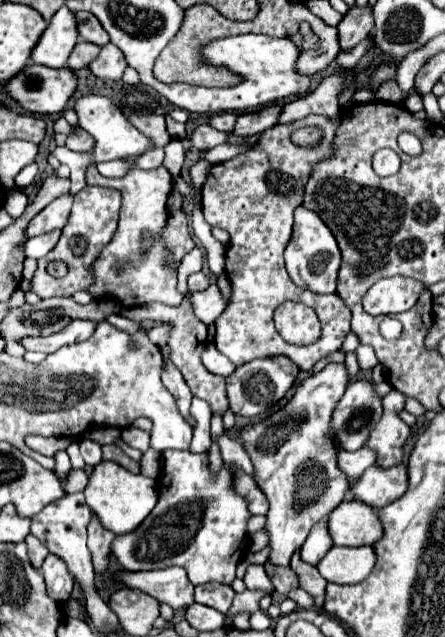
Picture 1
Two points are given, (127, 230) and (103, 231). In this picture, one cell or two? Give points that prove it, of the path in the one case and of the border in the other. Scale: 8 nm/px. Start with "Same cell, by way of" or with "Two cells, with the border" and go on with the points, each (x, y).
Two cells, with the border (87, 291), (94, 282), (93, 264), (101, 255), (104, 247), (113, 239), (122, 206), (122, 194), (116, 188), (88, 185)

